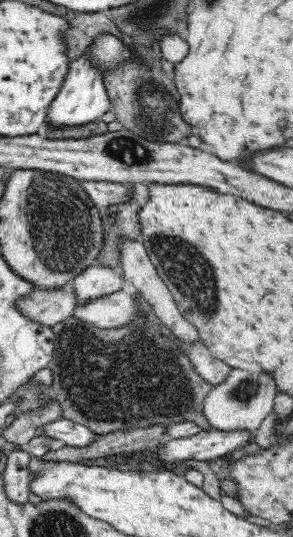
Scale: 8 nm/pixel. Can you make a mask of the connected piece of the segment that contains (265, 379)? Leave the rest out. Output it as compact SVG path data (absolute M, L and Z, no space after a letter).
M232 368L228 377L217 385L212 385L202 407L202 419L211 429L231 431L231 429L248 429L255 431L261 422L273 411L273 401L277 395L277 386L269 374L257 374Z

